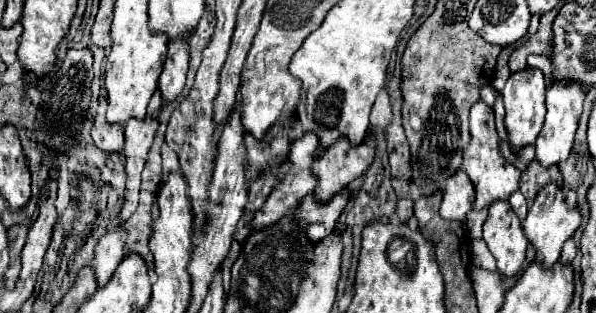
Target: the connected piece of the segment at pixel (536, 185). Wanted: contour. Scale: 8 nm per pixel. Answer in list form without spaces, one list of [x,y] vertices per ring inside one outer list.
[[[531,161],[527,171],[523,171],[523,175],[521,175],[521,193],[525,195],[527,203],[533,203],[537,191],[541,187],[545,187],[547,183],[557,183],[557,185],[563,183],[559,169],[557,167],[545,169],[537,161]]]

